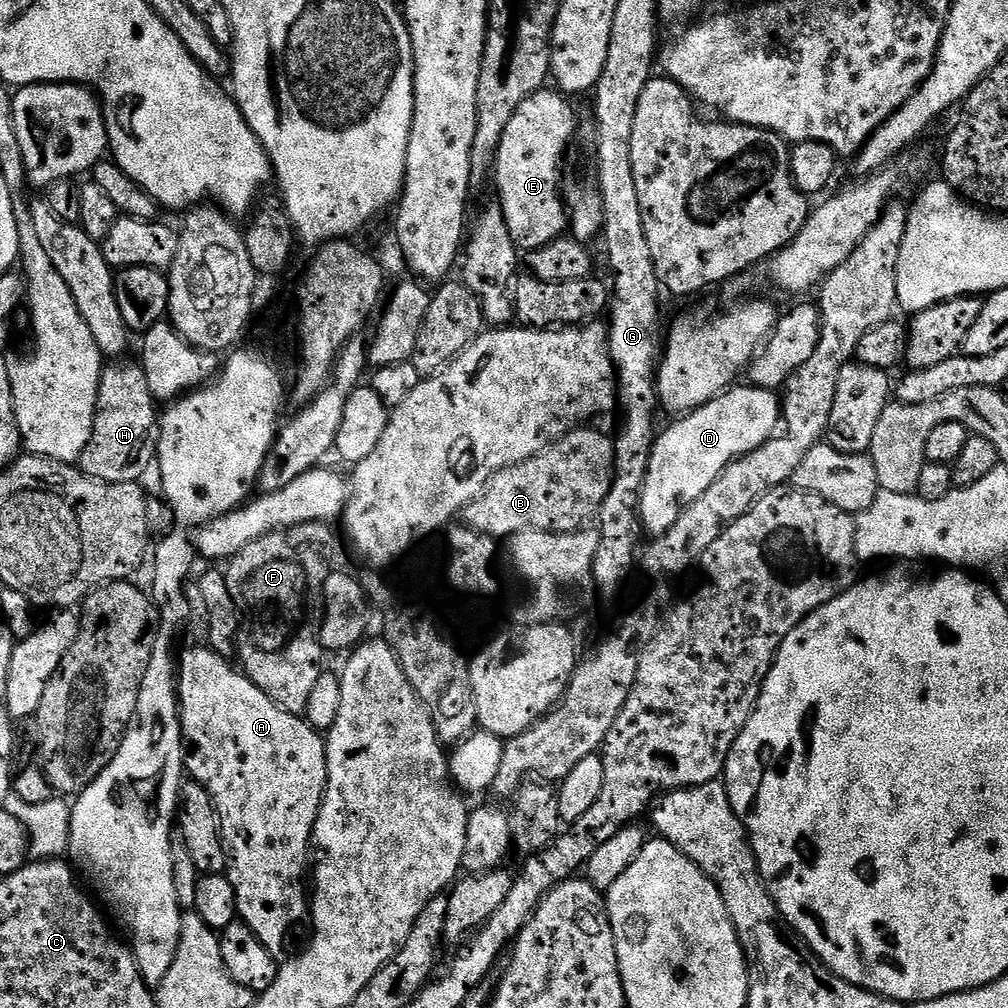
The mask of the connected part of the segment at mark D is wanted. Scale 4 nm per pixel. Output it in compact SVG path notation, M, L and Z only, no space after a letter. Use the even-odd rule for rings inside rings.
M733 386L698 410L679 417L657 435L642 490L640 522L649 537L659 538L738 458L758 450L777 435L782 424L782 400L773 389Z

